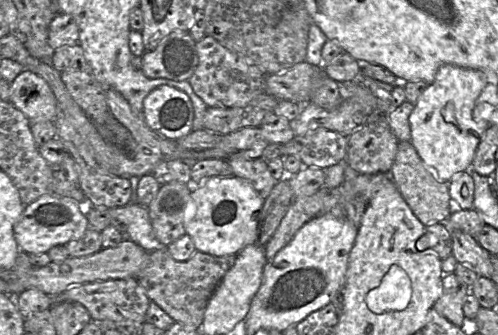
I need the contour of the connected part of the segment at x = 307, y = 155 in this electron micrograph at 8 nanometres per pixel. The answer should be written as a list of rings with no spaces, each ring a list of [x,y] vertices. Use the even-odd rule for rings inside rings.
[[[318,128],[280,144],[280,156],[293,155],[305,166],[326,168],[344,160],[348,137],[326,128]]]

